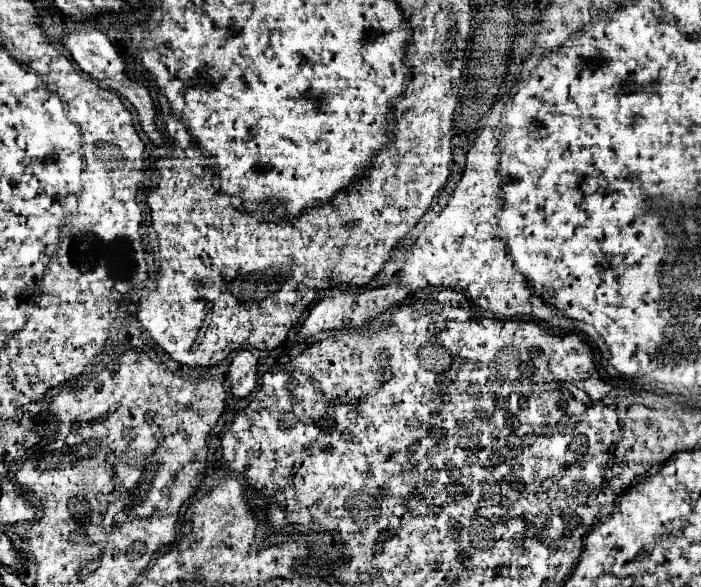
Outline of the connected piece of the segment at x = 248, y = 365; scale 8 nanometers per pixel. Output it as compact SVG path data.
M241 350L229 368L229 388L233 398L249 396L258 385L258 361L249 350Z

